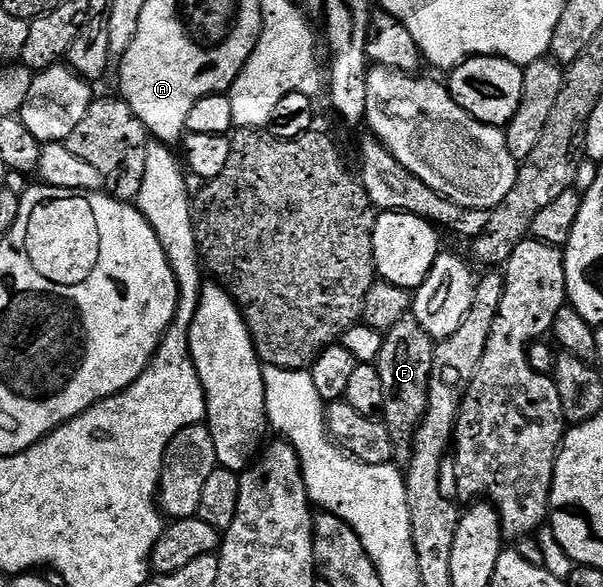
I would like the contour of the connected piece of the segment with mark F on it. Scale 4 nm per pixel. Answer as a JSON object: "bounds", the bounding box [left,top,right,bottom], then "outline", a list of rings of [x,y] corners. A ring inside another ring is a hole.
{"bounds":[377,317,436,465],"outline":[[[408,317],[397,321],[393,329],[385,332],[381,345],[381,357],[377,364],[381,373],[381,385],[385,388],[385,409],[381,422],[389,429],[389,437],[395,446],[394,462],[406,465],[411,459],[411,443],[429,405],[429,381],[433,373],[433,357],[436,340],[431,338],[419,322]]]}

